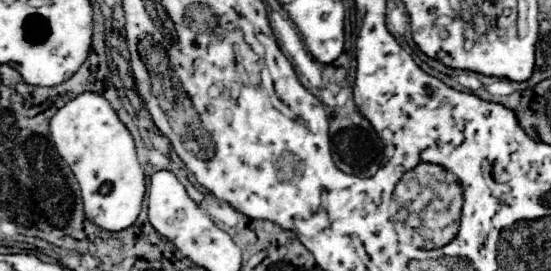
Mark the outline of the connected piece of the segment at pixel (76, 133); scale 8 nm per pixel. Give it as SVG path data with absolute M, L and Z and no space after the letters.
M96 92L72 98L50 120L50 134L58 154L68 162L80 182L86 218L102 230L118 232L130 228L142 208L146 178L136 158L134 140L108 100Z

